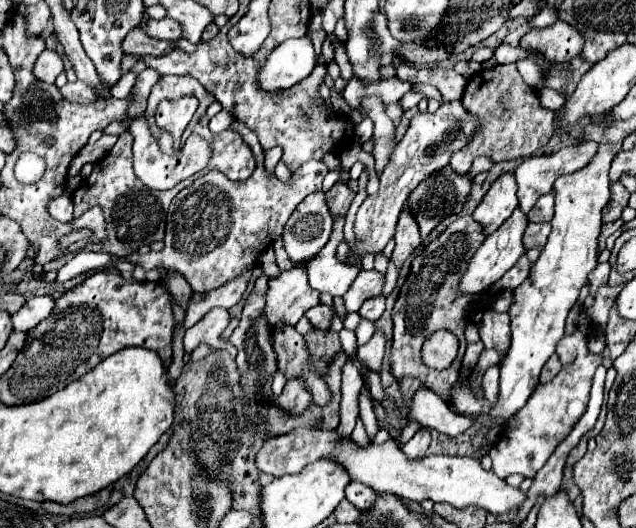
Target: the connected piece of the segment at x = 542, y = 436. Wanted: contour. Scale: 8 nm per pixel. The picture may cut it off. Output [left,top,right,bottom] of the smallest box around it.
[490,327,602,479]

